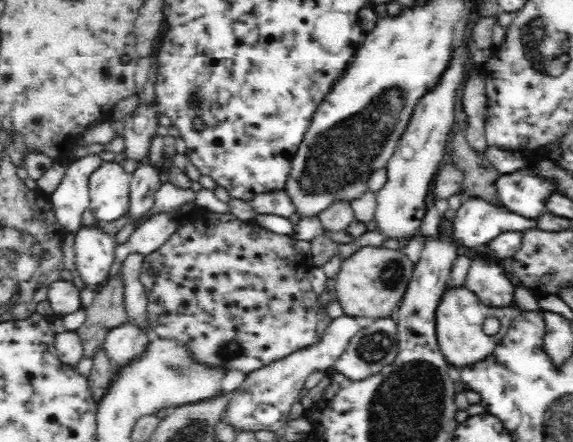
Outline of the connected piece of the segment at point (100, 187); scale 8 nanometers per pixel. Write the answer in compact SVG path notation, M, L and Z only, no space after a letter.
M103 161L93 169L88 178L88 209L99 222L111 222L128 214L131 179L132 176L115 161Z

